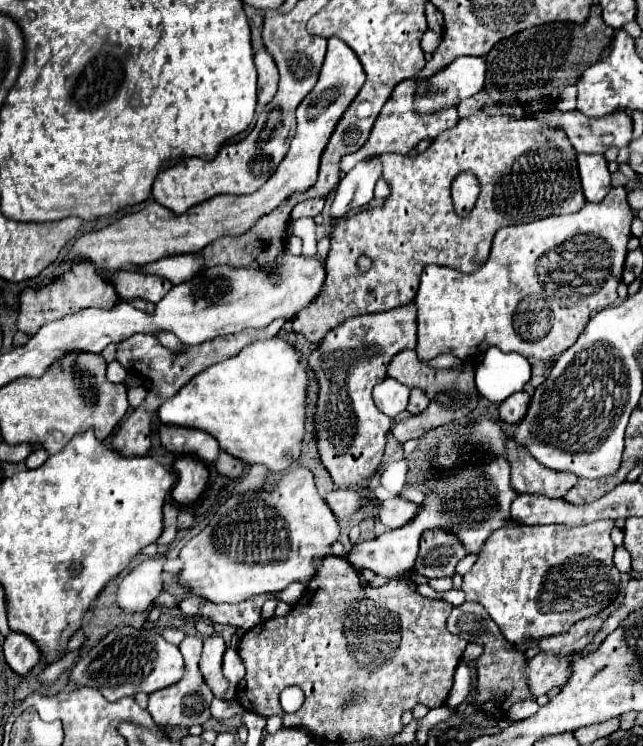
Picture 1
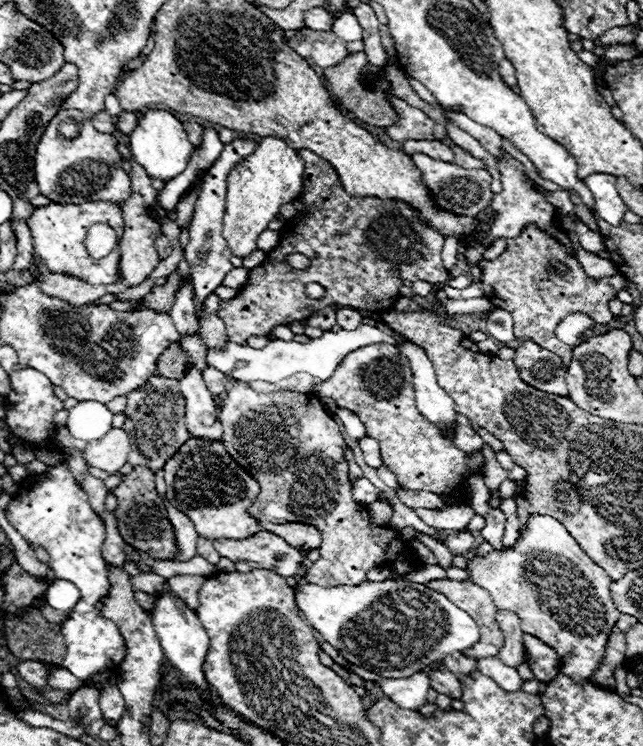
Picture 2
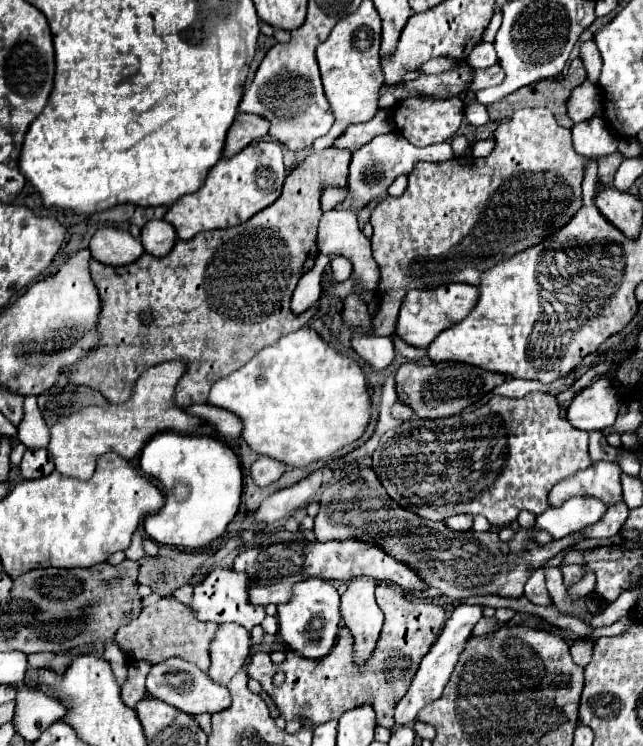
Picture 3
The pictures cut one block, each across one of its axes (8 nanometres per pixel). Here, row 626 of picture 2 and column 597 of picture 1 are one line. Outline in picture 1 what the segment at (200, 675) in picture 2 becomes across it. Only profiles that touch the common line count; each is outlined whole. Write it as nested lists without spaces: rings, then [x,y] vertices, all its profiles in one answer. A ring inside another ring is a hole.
[[[578,154],[582,190],[588,202],[602,202],[610,192],[608,162],[600,154]]]

